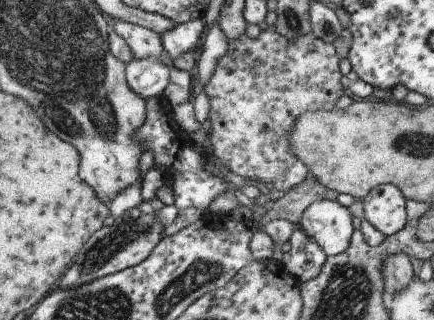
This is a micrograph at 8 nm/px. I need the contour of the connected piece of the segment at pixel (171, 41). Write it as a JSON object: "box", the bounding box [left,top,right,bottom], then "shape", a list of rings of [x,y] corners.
{"box":[161,18,206,59],"shape":[[[200,18],[185,24],[177,24],[172,31],[161,36],[166,54],[173,59],[178,59],[178,55],[186,55],[194,51],[203,39],[202,31],[206,30],[206,21]]]}

